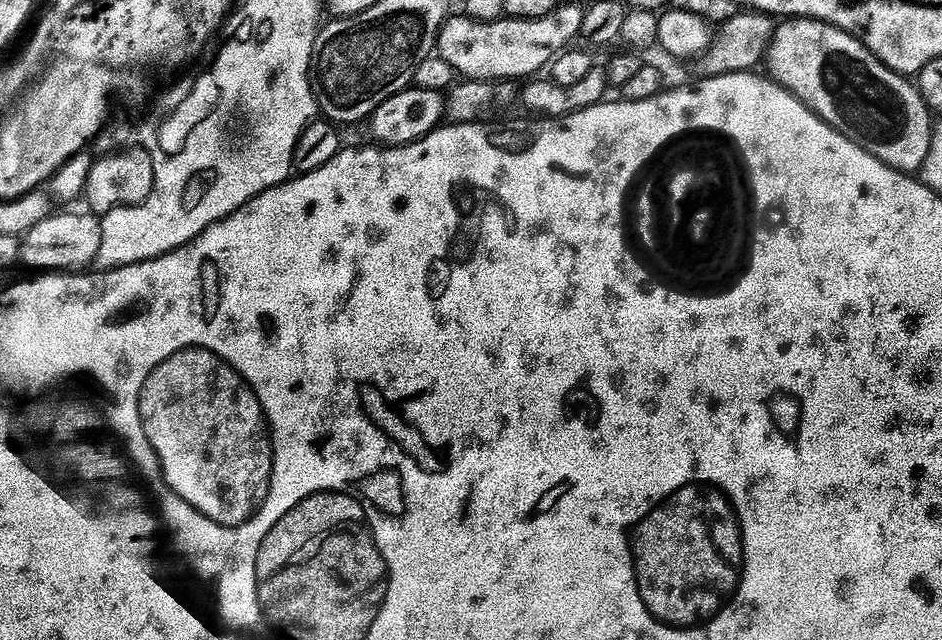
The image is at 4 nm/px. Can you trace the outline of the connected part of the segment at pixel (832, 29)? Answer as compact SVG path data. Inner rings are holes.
M788 18L784 24L772 33L772 42L768 45L766 65L771 79L780 87L799 98L811 112L826 121L836 132L841 132L847 140L852 140L861 148L868 149L884 164L892 168L903 167L903 162L912 162L922 156L922 148L916 144L900 144L908 128L916 124L926 113L924 97L915 83L908 81L901 73L887 68L861 40L851 36L832 24L807 18Z

